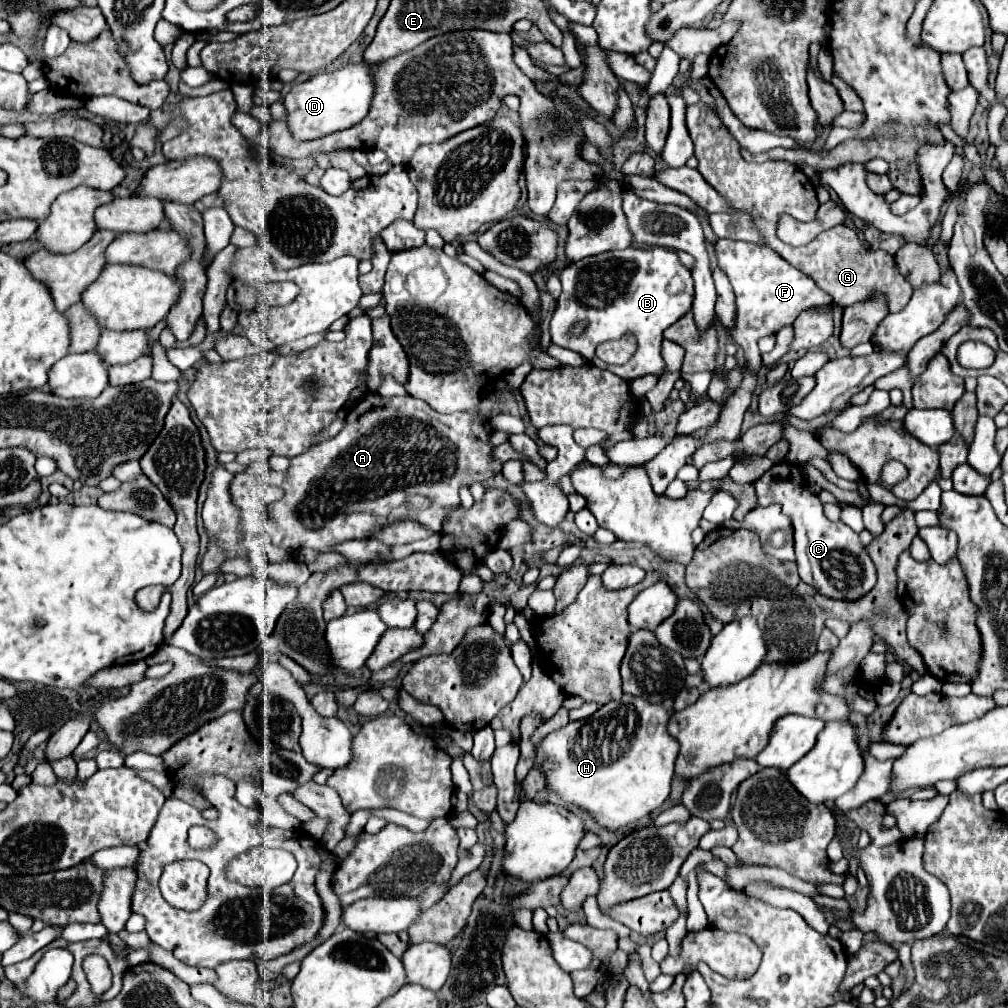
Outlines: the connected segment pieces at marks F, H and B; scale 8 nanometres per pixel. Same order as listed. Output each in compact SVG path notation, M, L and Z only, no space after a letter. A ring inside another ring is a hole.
M717 240L717 258L719 268L727 274L733 292L735 292L735 328L733 328L733 342L745 350L747 356L747 370L757 372L761 368L761 354L757 350L757 342L763 336L773 336L785 326L791 326L799 312L821 306L833 304L833 298L823 292L815 280L807 274L799 272L787 260L783 260L777 252L767 246L755 246L737 240Z
M625 694L621 700L601 706L591 718L569 722L537 746L537 764L547 774L547 786L565 802L585 808L601 826L609 830L623 828L643 816L649 816L667 800L675 776L679 742L667 732L667 722L673 712L673 700L667 704L651 704L643 698Z
M661 246L611 250L597 256L571 262L559 272L563 290L557 298L551 318L551 340L563 348L579 352L589 364L609 370L623 380L635 380L645 374L663 374L665 360L661 356L663 330L675 324L693 302L691 272L679 262L673 250ZM573 320L587 320L589 328L583 336L567 336L567 328ZM623 334L635 334L639 348L625 366L607 366L595 358L597 344L605 340L621 338Z

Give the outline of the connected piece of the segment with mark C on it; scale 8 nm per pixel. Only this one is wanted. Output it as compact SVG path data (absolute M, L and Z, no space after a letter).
M775 464L759 480L755 480L759 506L765 506L765 502L777 502L783 506L783 514L791 516L795 528L795 554L801 580L811 584L819 594L827 598L855 602L875 588L875 564L867 554L867 546L859 540L859 534L843 522L827 520L821 510L821 500L811 494L803 484L805 480L801 476L799 466Z

